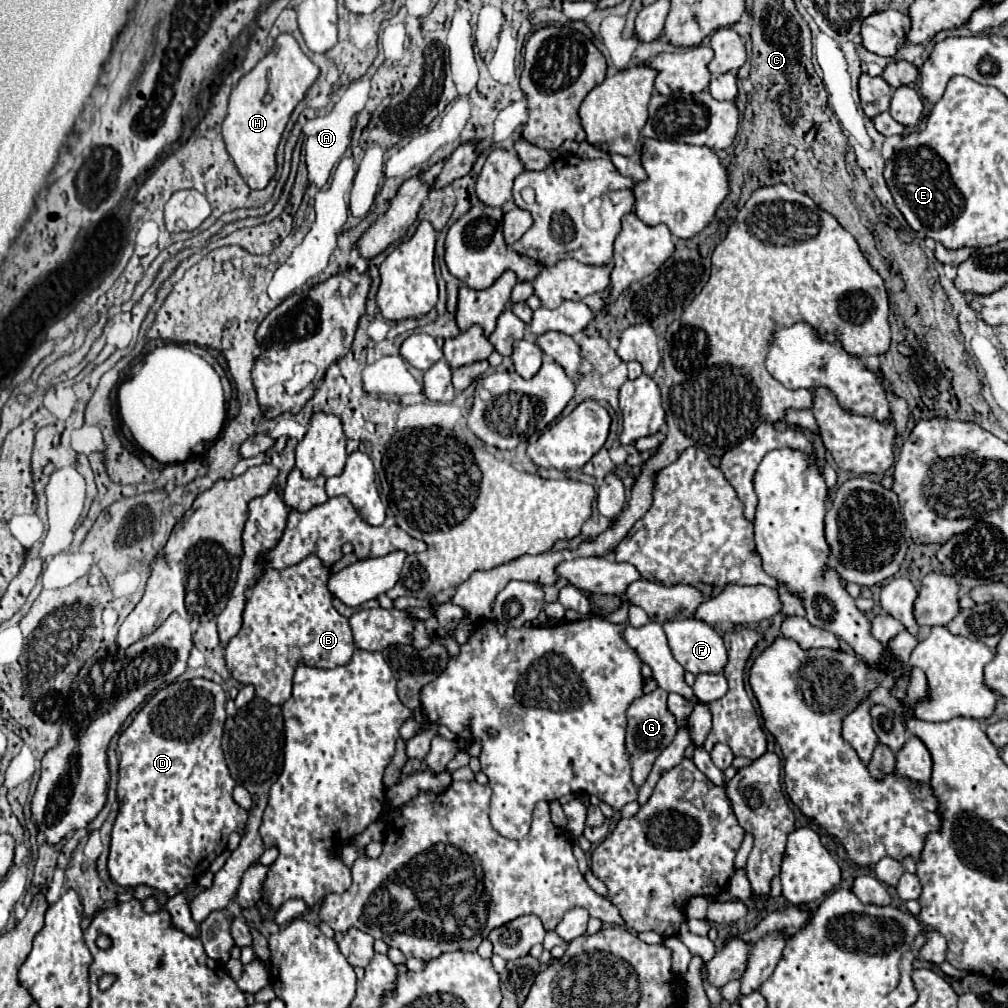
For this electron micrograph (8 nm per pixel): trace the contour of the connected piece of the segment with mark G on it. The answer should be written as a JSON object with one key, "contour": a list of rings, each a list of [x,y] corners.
{"contour":[[[656,689],[648,695],[642,695],[640,699],[636,699],[630,709],[628,709],[628,729],[626,729],[626,751],[630,755],[630,763],[632,763],[632,781],[636,787],[640,787],[656,757],[662,753],[664,747],[670,745],[672,737],[676,735],[676,717],[672,717],[672,713],[668,713],[668,707],[666,707],[666,697],[668,693],[664,689]]]}

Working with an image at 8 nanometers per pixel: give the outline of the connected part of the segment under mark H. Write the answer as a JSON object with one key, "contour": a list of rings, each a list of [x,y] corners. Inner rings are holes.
{"contour":[[[288,33],[280,35],[272,51],[250,71],[238,85],[232,89],[228,115],[222,123],[222,137],[230,159],[234,161],[238,173],[250,189],[264,189],[276,173],[276,149],[280,137],[286,129],[286,123],[298,105],[304,99],[308,87],[316,81],[320,69],[302,53],[296,39]],[[270,93],[272,101],[264,103],[264,95]]]}

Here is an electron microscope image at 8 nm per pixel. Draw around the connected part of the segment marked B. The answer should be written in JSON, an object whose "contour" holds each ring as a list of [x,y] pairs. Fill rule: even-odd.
{"contour":[[[308,555],[304,561],[282,571],[268,567],[256,581],[244,609],[242,629],[224,649],[226,667],[232,671],[232,677],[242,685],[254,685],[256,697],[272,705],[282,705],[290,697],[298,661],[324,669],[350,661],[354,653],[352,631],[348,619],[332,605],[328,591],[330,573],[330,567],[316,555]]]}

